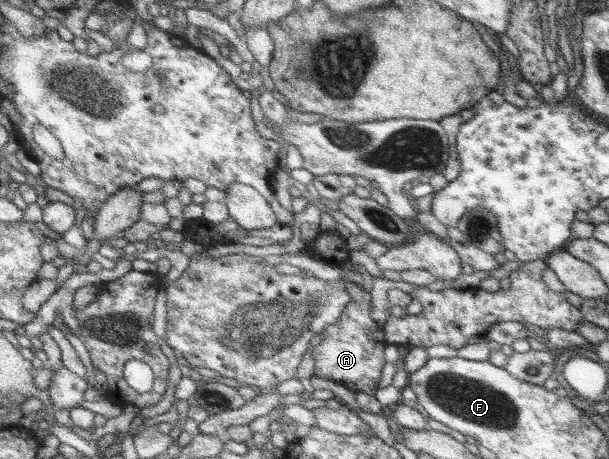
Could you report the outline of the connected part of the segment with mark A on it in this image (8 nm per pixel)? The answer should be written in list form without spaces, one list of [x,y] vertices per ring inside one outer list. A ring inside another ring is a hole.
[[[352,282],[346,284],[350,302],[334,324],[324,328],[322,340],[312,347],[314,358],[314,375],[318,378],[334,381],[348,390],[375,397],[376,385],[380,382],[382,368],[385,364],[384,348],[386,343],[382,334],[382,325],[370,318],[370,294],[360,285]]]

